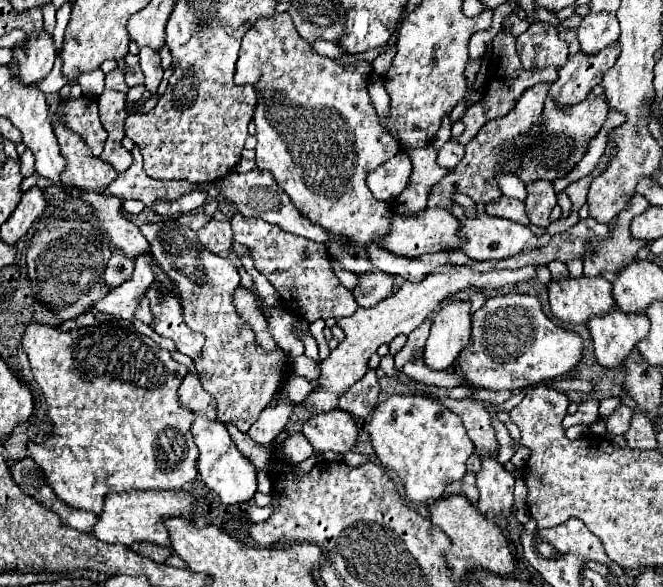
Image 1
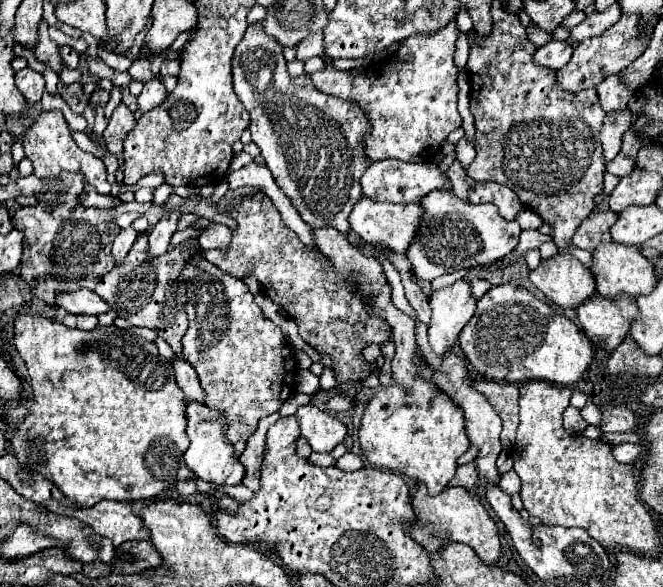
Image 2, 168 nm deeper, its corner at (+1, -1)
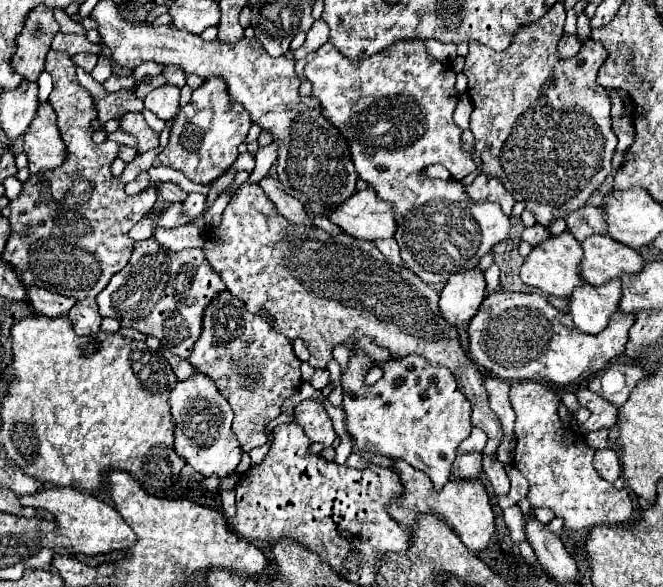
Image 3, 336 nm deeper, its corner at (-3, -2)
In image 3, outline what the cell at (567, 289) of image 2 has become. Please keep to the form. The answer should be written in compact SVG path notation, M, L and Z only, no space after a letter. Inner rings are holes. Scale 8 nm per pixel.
M564 232L560 236L550 236L550 240L546 240L544 244L536 246L530 252L530 256L520 268L520 278L522 282L536 286L550 296L570 298L574 288L586 284L580 276L580 262L582 262L582 246L576 242L576 238L570 232Z

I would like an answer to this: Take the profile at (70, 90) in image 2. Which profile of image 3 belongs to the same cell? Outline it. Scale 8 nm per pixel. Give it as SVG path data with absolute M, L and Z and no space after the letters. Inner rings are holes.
M50 50L46 56L46 72L54 80L54 90L48 100L58 114L58 126L66 142L68 158L62 168L56 168L54 172L30 176L24 182L22 196L2 210L12 224L12 234L2 258L16 268L26 288L40 286L82 300L104 290L110 276L126 266L134 246L128 232L152 210L156 192L150 186L138 196L128 196L124 184L110 174L118 144L96 146L92 142L90 120L98 116L98 110L90 92L76 80L70 54Z

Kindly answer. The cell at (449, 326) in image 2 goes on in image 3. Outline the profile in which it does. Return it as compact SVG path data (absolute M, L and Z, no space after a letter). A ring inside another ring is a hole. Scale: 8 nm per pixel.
M478 268L450 276L450 280L440 292L438 302L442 318L454 328L466 326L470 318L478 312L484 296L486 282L484 274Z

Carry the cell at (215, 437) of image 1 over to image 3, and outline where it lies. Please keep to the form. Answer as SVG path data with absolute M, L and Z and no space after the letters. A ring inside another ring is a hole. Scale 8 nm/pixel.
M196 372L196 376L190 380L178 382L170 392L170 410L176 422L174 450L178 452L178 456L188 460L188 464L202 476L230 476L240 464L242 448L230 428L232 408L222 398L216 384L200 372Z

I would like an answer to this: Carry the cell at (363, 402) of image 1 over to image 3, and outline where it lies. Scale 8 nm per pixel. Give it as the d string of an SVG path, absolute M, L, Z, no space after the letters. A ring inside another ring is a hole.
M317 369L310 381L310 384L312 384L312 386L314 386L314 388L316 388L317 390L322 390L329 383L330 383L330 373L327 369Z

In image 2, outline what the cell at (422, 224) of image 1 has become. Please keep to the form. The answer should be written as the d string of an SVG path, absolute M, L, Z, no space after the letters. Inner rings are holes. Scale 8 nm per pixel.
M362 197L354 205L352 213L348 215L348 223L350 223L350 229L356 231L364 241L370 241L370 243L382 241L392 251L404 253L418 231L420 215L422 215L420 203L378 203L378 201L372 201L368 197Z

